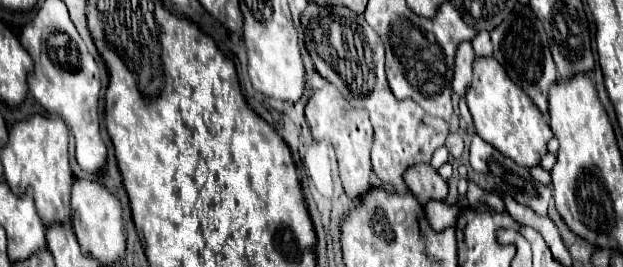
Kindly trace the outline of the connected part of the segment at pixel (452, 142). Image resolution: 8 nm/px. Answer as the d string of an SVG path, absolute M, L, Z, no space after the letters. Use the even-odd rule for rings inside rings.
M449 134L445 146L453 158L459 158L463 154L463 138L459 134Z

